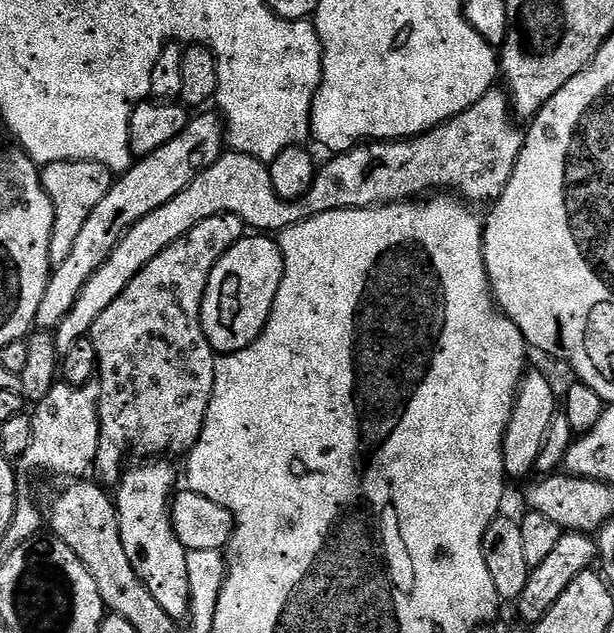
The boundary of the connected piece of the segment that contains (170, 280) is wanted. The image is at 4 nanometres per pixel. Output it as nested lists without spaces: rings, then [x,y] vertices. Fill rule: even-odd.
[[[233,214],[210,216],[202,220],[202,224],[194,224],[194,228],[170,244],[166,252],[158,252],[158,256],[154,256],[154,260],[150,260],[150,264],[146,264],[130,284],[126,284],[122,296],[118,296],[118,300],[114,300],[114,304],[94,320],[90,337],[100,384],[100,443],[94,474],[105,487],[119,487],[126,469],[124,461],[131,454],[137,454],[140,460],[149,456],[172,456],[168,454],[191,451],[199,443],[214,392],[218,357],[200,319],[204,293],[218,260],[222,260],[224,253],[245,234],[243,220]]]

